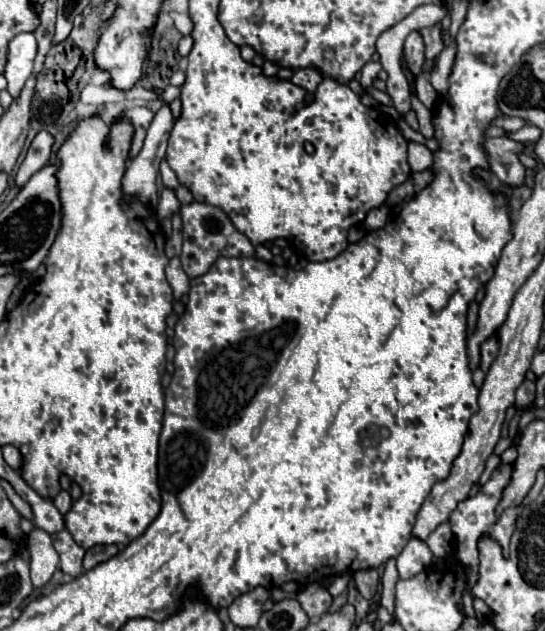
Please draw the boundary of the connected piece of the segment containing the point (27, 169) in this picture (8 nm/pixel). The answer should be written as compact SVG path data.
M40 130L36 134L36 138L32 140L24 162L18 168L18 174L16 174L16 186L18 188L22 188L30 180L32 174L36 174L40 168L44 168L48 164L52 146L54 146L54 136L46 130Z

